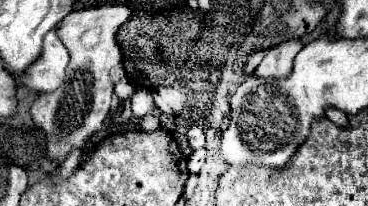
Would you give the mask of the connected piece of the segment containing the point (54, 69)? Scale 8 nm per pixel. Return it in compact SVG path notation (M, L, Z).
M49 31L43 41L43 53L39 61L35 61L31 69L27 69L27 77L23 79L23 83L29 89L51 93L63 85L67 65L69 65L67 47L61 43L55 31Z

